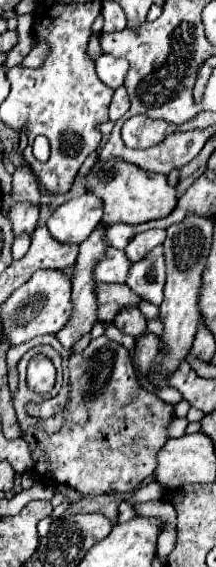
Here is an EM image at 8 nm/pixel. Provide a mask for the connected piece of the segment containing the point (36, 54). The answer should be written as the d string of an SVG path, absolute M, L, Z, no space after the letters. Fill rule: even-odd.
M40 42L33 46L30 53L25 57L22 65L29 68L39 68L47 58L49 46L46 42Z

